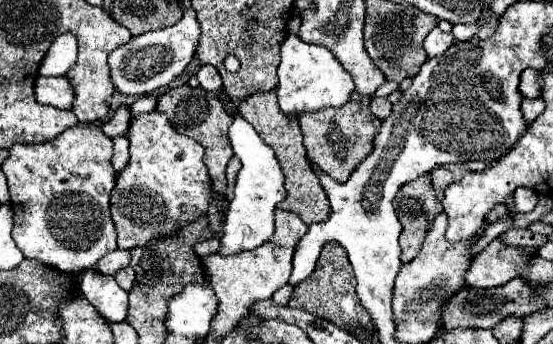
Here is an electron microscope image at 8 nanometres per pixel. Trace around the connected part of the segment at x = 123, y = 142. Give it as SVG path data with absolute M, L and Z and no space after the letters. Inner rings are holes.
M118 135L114 137L114 155L112 155L112 165L116 173L120 173L128 163L128 137Z

